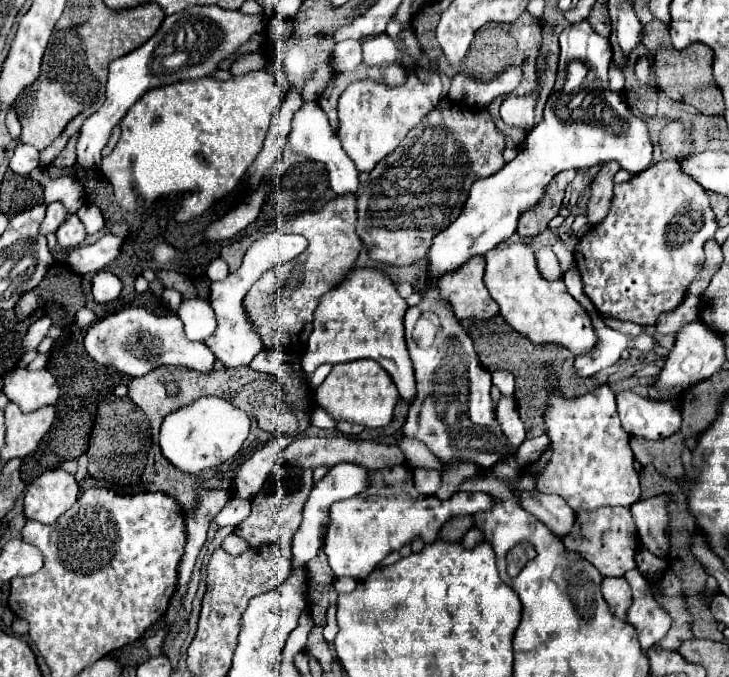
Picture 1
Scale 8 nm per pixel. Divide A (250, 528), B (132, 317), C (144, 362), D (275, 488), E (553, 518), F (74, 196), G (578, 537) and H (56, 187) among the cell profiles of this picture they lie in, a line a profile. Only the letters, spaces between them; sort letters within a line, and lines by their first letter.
A D
B C
E
F H
G

